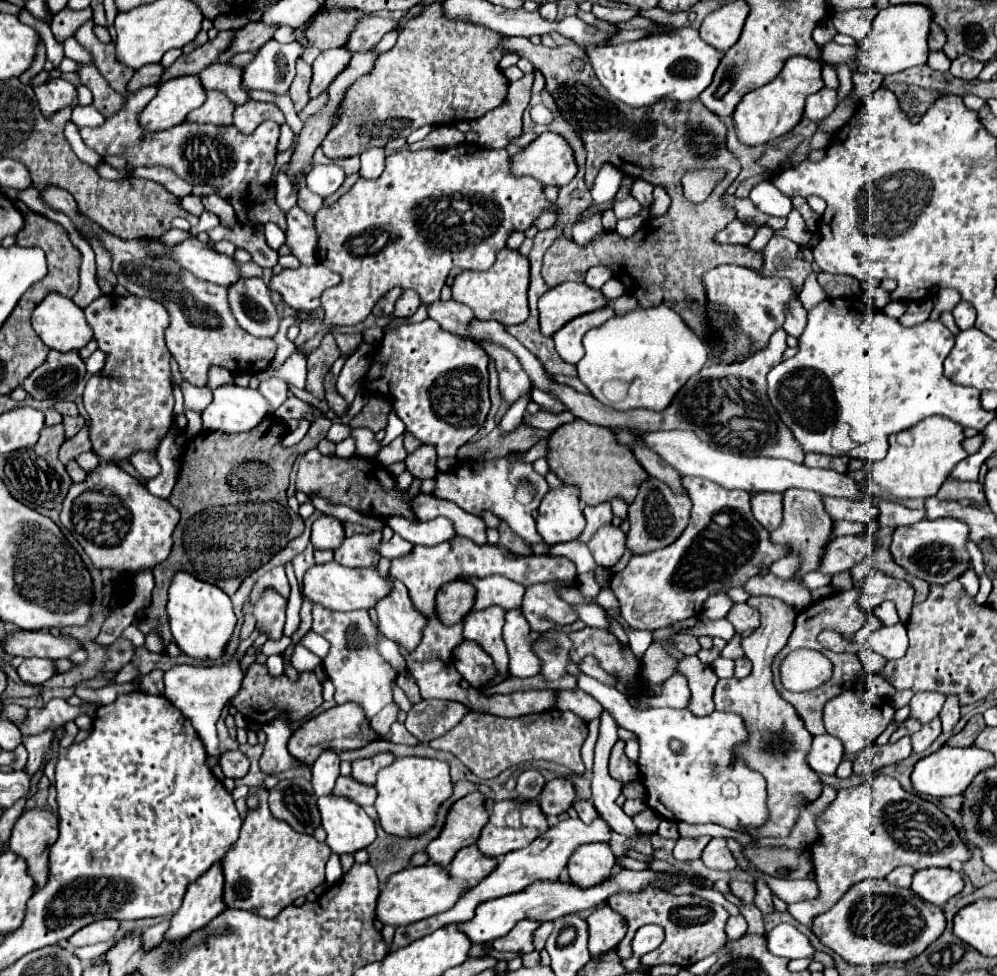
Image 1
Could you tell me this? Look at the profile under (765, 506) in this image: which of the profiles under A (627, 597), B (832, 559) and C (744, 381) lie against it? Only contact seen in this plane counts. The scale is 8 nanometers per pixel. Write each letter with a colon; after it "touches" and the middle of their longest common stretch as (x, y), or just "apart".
A: touches (756, 519)
B: apart
C: apart

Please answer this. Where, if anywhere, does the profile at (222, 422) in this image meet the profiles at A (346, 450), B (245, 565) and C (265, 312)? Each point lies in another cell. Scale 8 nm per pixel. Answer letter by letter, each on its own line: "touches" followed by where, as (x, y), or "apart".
A: apart
B: touches (241, 431)
C: apart

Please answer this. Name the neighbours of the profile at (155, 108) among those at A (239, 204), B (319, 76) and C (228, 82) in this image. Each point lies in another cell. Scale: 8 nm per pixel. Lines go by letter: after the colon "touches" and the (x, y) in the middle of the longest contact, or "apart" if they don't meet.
A: touches (161, 129)
B: apart
C: touches (202, 83)

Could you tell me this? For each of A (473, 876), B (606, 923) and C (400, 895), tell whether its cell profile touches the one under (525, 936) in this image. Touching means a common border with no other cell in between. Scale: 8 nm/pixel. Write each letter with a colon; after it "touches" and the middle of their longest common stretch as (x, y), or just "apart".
A: apart
B: apart
C: apart

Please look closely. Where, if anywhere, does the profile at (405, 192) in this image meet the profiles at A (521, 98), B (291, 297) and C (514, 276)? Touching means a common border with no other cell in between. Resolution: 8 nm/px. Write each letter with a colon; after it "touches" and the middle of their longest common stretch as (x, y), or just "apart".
A: touches (489, 147)
B: touches (332, 286)
C: touches (485, 269)

